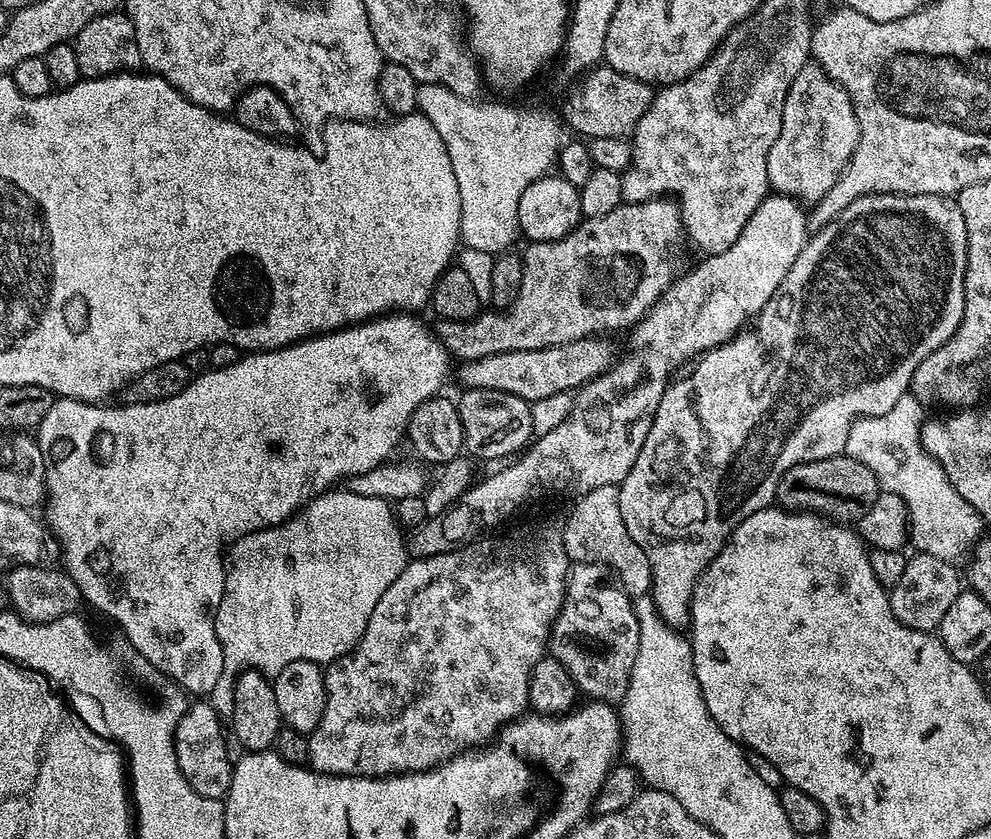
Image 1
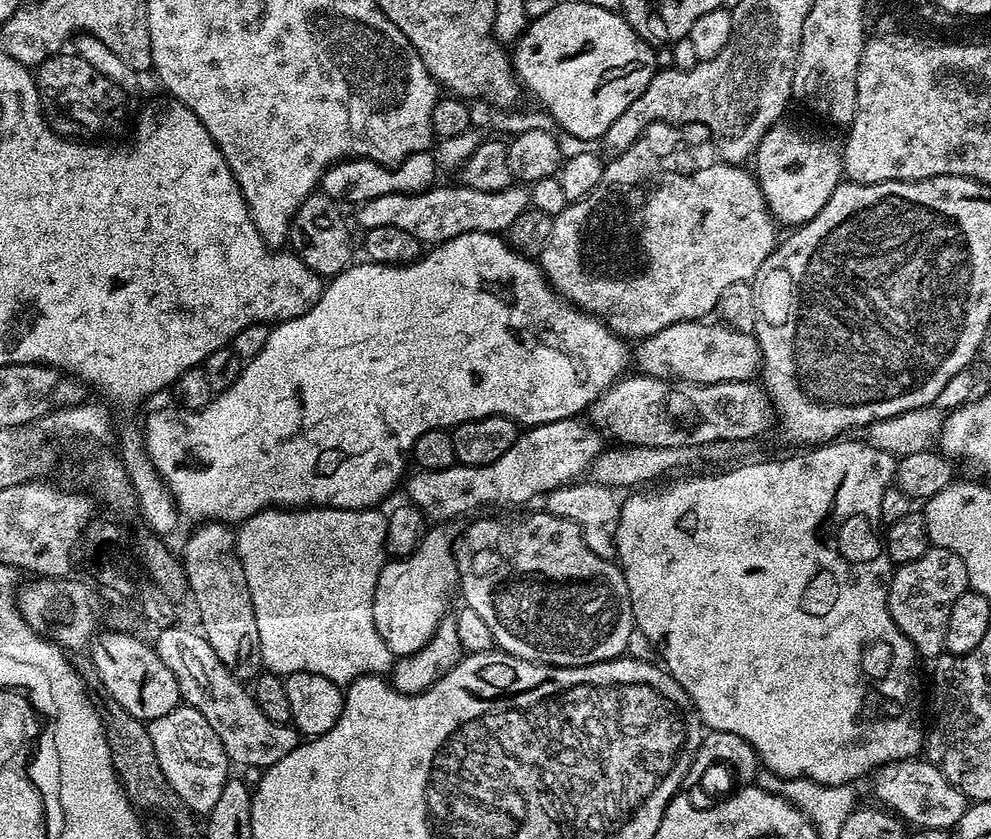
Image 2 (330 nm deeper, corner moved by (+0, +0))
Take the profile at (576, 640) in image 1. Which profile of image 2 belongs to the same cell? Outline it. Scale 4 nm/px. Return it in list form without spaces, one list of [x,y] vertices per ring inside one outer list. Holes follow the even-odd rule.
[[[540,510],[533,516],[526,517],[525,520],[514,521],[513,524],[503,524],[500,520],[476,520],[461,534],[460,540],[458,536],[455,541],[454,559],[458,577],[458,592],[460,588],[461,594],[464,595],[463,603],[470,610],[475,610],[478,618],[482,618],[482,622],[486,622],[495,647],[499,651],[523,660],[533,660],[535,664],[547,664],[554,668],[577,668],[587,664],[597,664],[615,660],[627,653],[634,621],[632,619],[632,603],[624,581],[624,574],[612,560],[604,560],[589,550],[583,534],[580,533],[580,527],[574,522],[552,516],[547,510]]]

